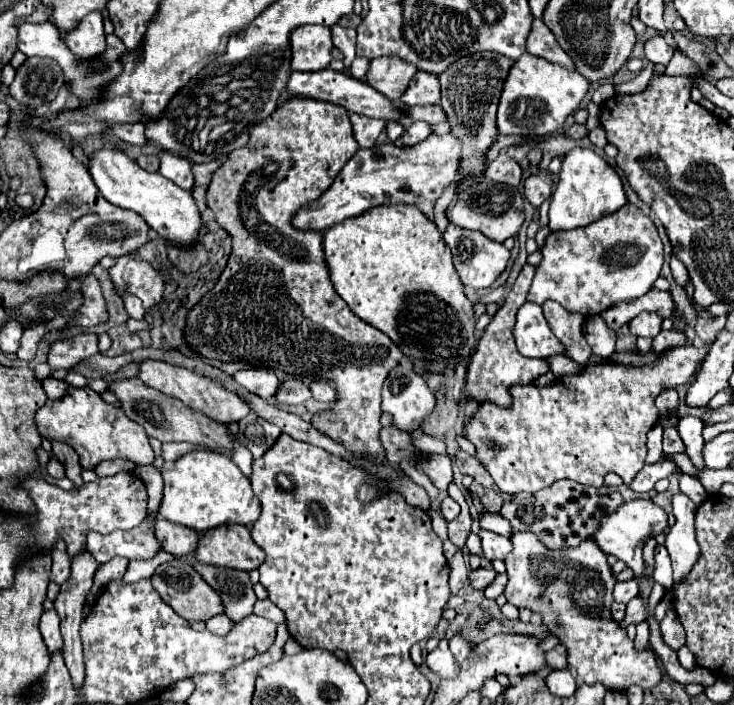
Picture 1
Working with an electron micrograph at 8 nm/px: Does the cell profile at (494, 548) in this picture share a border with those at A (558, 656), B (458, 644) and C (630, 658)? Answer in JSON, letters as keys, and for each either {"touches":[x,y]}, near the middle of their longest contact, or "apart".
{"A":"apart","B":"apart","C":{"touches":[511,550]}}

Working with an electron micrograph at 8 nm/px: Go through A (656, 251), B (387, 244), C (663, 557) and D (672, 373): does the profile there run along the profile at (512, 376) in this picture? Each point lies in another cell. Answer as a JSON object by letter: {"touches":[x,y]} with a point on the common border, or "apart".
{"A":{"touches":[530,284]},"B":{"touches":[474,351]},"C":"apart","D":{"touches":[510,396]}}

